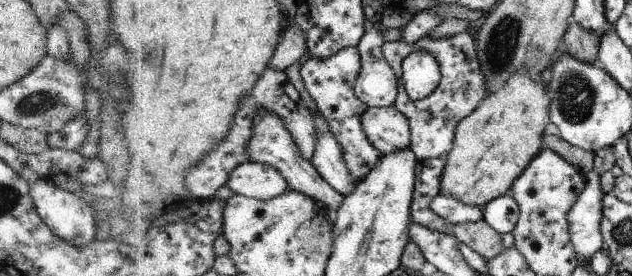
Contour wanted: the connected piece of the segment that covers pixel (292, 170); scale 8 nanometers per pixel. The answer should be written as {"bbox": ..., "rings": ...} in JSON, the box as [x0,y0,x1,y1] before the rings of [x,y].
{"bbox":[248,108,346,221],"rings":[[[262,108],[260,114],[256,114],[254,120],[254,138],[250,140],[248,146],[248,156],[252,161],[264,162],[270,164],[274,168],[280,168],[280,172],[284,174],[284,178],[288,178],[288,184],[291,189],[304,192],[308,196],[317,199],[322,205],[328,207],[328,212],[332,215],[333,221],[338,218],[340,208],[346,202],[346,195],[343,195],[334,185],[322,176],[316,165],[310,160],[306,160],[302,150],[298,148],[292,132],[286,128],[286,122],[282,120],[282,116],[274,114],[268,108]]]}

